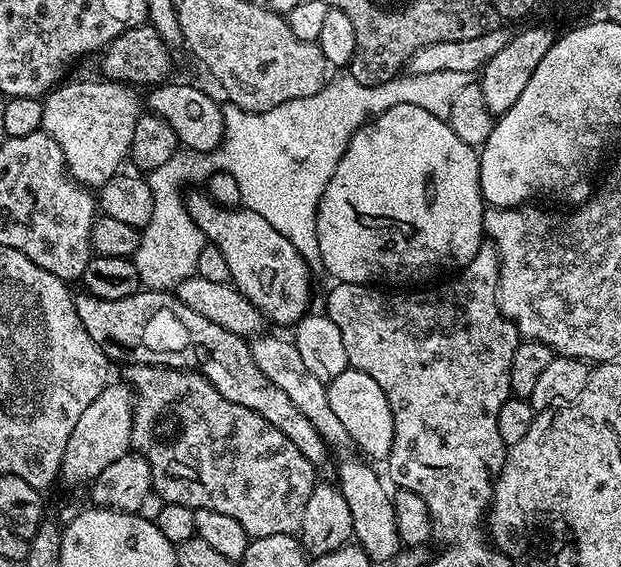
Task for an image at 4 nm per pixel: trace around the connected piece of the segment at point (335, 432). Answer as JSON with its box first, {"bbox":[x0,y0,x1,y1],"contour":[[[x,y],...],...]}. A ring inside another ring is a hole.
{"bbox":[250,335,354,452],"contour":[[[265,335],[255,338],[250,343],[252,358],[256,360],[256,365],[264,373],[264,377],[268,377],[272,385],[280,388],[292,401],[292,405],[296,405],[296,409],[300,409],[300,413],[304,413],[304,417],[308,417],[308,421],[316,425],[316,433],[322,435],[323,441],[326,442],[331,452],[351,450],[354,442],[352,437],[348,437],[348,429],[344,429],[344,424],[336,418],[332,405],[328,405],[327,384],[322,383],[320,377],[313,375],[304,366],[304,361],[300,357],[300,349],[296,349],[293,341],[289,338],[281,339],[278,335]]]}

